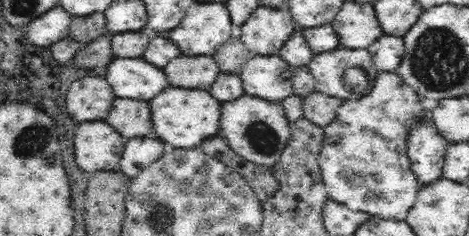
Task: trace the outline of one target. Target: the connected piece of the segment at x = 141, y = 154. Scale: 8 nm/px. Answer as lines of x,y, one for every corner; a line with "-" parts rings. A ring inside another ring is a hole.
135,137
125,145
118,169
127,177
135,177
147,165
157,161
163,153
163,141
151,137

